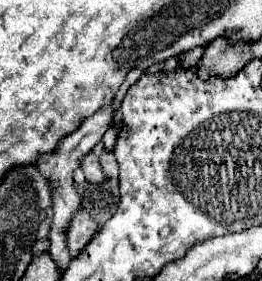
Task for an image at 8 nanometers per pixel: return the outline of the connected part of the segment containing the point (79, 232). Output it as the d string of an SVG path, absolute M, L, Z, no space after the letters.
M78 210L66 230L66 246L70 256L76 258L86 248L86 244L96 236L96 232L98 224L90 218L90 214L86 210Z

